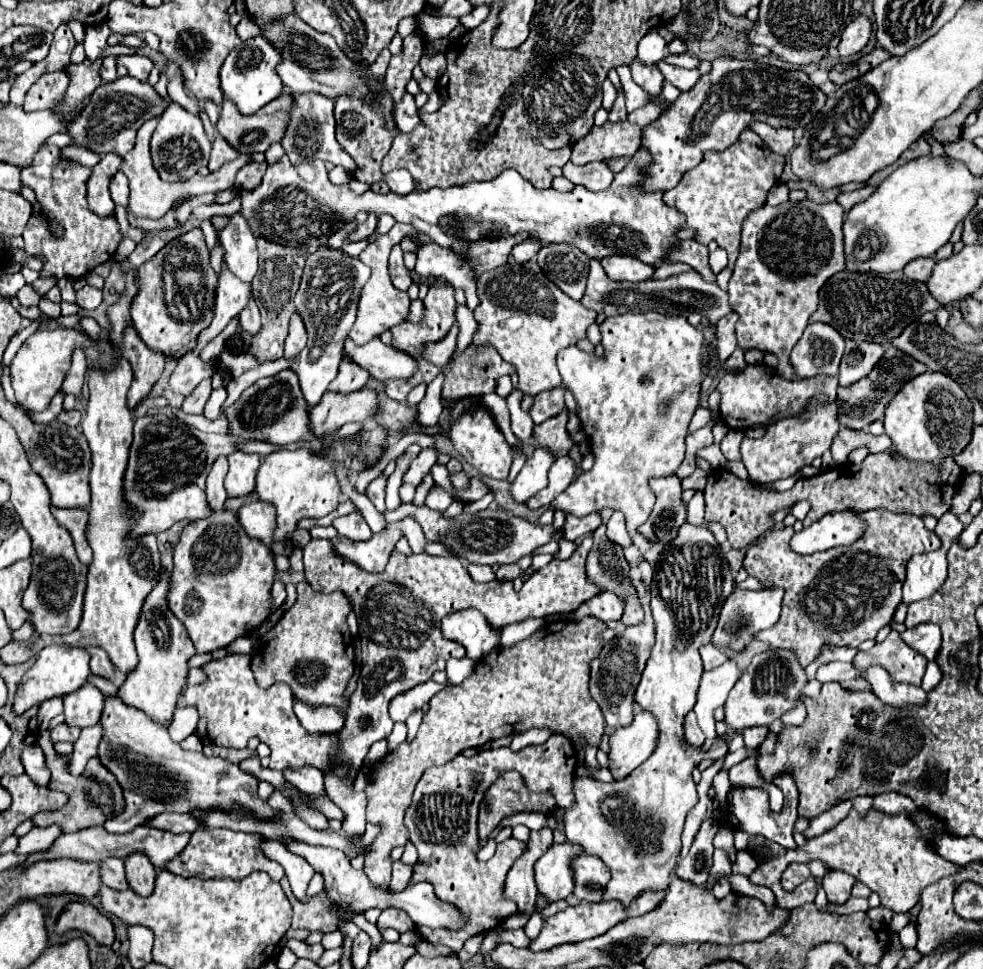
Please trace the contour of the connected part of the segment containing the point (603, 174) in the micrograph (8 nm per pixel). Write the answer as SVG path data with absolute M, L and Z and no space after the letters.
M567 162L563 166L563 176L573 184L581 184L593 192L609 188L615 180L615 172L609 168L607 162L589 162L583 166L575 166L573 162Z

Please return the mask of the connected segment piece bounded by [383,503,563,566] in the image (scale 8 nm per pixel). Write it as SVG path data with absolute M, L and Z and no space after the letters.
M405 503L396 510L386 510L383 514L387 523L394 523L405 518L405 510L409 510L409 514L423 526L423 532L429 542L439 542L445 538L443 542L457 556L463 556L473 564L491 564L491 566L493 564L511 564L511 562L517 562L519 558L531 554L539 546L543 546L551 540L563 538L563 532L557 530L553 524L547 524L547 526L531 524L529 520L515 516L513 512L507 512L507 510L501 510L495 506L481 510L477 514L461 514L455 520L447 520L447 518L443 518L441 512L431 510L427 506L417 508L417 506L409 504L405 508Z

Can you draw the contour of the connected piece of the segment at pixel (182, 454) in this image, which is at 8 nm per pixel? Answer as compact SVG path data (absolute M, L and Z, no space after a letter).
M165 414L137 418L129 468L125 472L125 498L143 512L133 528L133 536L169 530L179 520L193 522L211 516L213 508L209 508L205 496L205 478L215 458L219 454L231 454L233 450L235 446L229 436L205 434L179 418L167 418Z

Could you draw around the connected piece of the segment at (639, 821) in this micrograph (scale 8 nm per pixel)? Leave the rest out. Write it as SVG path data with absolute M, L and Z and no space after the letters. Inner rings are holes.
M683 524L675 536L675 540L667 542L663 546L663 552L657 558L655 564L655 576L653 582L657 582L651 588L651 612L655 618L657 628L657 642L651 650L651 656L647 660L647 666L643 670L643 678L637 686L635 700L641 704L643 710L649 710L655 714L659 722L659 740L655 752L645 760L639 768L635 768L629 776L623 780L615 780L611 784L591 780L591 778L575 778L575 798L577 804L565 810L565 836L569 842L581 844L587 854L599 856L609 868L611 868L611 882L605 888L603 900L621 900L625 906L629 906L631 900L635 900L643 890L665 890L669 886L669 876L677 866L677 858L681 852L681 834L687 812L699 802L696 784L693 780L693 766L697 766L703 758L717 758L727 754L727 746L733 740L735 732L718 736L716 742L708 751L699 754L697 748L689 746L685 742L684 719L685 714L695 706L695 696L699 688L699 680L703 674L703 662L699 648L707 642L711 642L711 636L717 628L717 616L727 600L727 596L735 588L735 580L731 576L729 562L717 544L715 536L707 528L697 528L691 524ZM663 582L675 582L677 588L671 588L671 596L661 596L661 584ZM605 794L617 794L623 796L623 804L607 804Z

